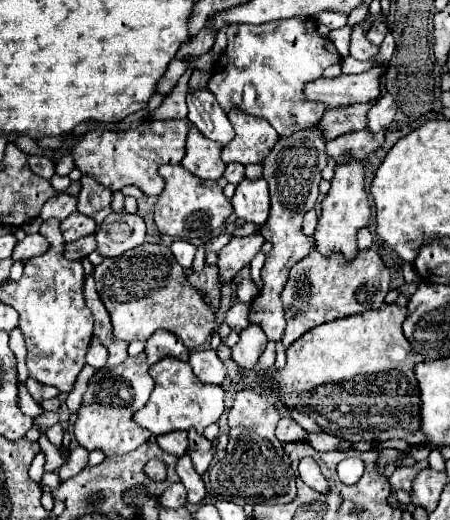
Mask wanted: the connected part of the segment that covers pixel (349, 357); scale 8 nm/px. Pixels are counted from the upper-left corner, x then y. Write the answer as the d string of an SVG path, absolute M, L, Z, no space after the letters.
M383 303L377 311L365 311L361 315L345 317L341 321L331 321L311 329L287 349L285 369L271 369L265 381L261 381L265 387L265 395L273 397L275 401L297 405L299 411L315 419L325 433L353 443L403 439L411 445L417 445L425 441L419 431L421 395L415 379L415 365L425 357L415 353L405 339L401 329L405 317L407 307L399 307L397 303Z

